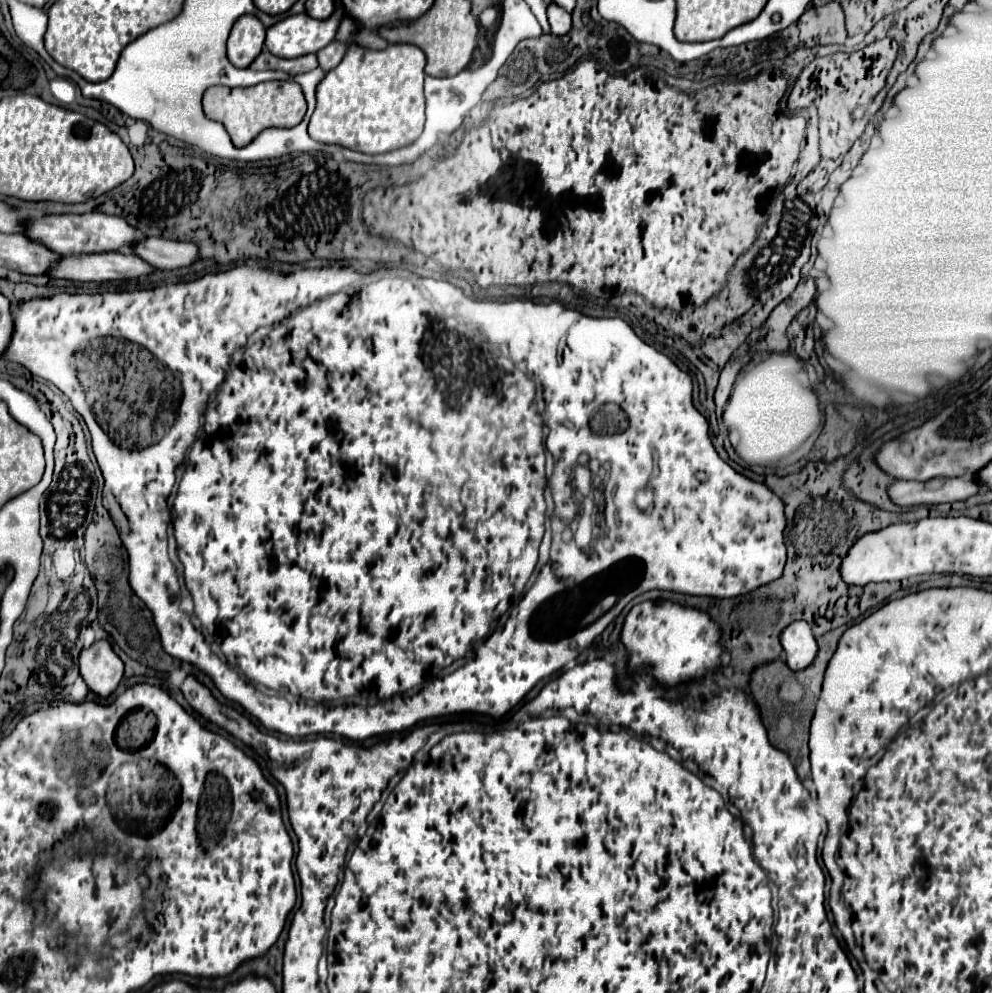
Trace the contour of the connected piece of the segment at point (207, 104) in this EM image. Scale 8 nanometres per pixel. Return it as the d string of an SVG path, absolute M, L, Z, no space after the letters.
M269 81L245 89L209 87L203 95L203 111L209 119L225 125L235 147L245 147L267 127L295 127L303 121L307 103L295 81Z

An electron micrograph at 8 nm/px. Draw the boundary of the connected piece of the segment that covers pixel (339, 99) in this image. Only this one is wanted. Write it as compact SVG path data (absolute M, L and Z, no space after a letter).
M349 45L345 59L317 87L317 107L309 135L319 143L335 143L353 151L379 155L417 141L425 123L423 97L425 53L415 45L389 45L383 51Z

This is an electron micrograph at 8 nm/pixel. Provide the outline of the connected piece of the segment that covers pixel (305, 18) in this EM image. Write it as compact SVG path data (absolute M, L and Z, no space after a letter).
M340 1L329 19L313 19L307 13L289 15L267 29L265 45L267 49L281 59L295 59L301 55L317 53L327 47L337 33L337 25L341 25L341 17L345 9Z

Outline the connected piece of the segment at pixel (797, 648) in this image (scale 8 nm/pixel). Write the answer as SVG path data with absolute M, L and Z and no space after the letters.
M795 621L781 633L781 645L785 651L785 663L793 671L807 669L817 657L817 641L811 627L805 621Z

